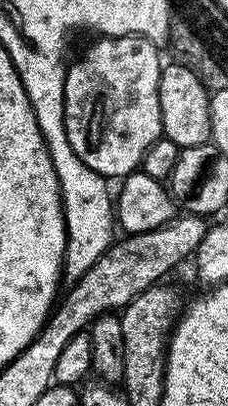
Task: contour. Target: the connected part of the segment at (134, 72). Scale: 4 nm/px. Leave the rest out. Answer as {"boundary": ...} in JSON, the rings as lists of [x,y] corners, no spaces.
{"boundary":[[[125,34],[123,38],[102,36],[97,40],[99,42],[92,43],[74,63],[69,63],[66,72],[66,83],[64,84],[64,124],[68,132],[68,144],[72,144],[72,152],[76,152],[76,156],[80,156],[80,160],[84,160],[84,164],[88,164],[88,168],[100,172],[107,180],[121,180],[126,175],[135,173],[141,167],[144,152],[148,152],[148,148],[152,148],[152,144],[156,144],[156,140],[163,137],[160,92],[158,89],[160,88],[160,76],[162,75],[164,62],[163,59],[158,59],[159,47],[153,46],[146,38],[137,38],[135,34]]]}

